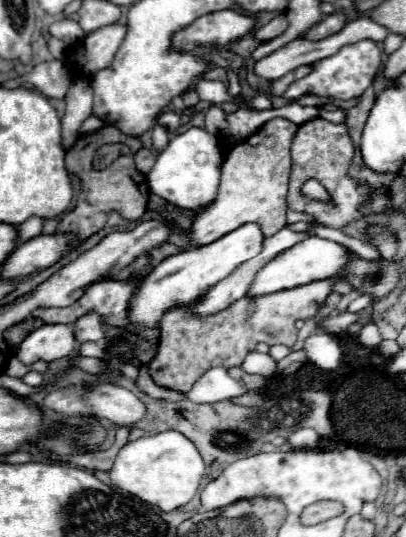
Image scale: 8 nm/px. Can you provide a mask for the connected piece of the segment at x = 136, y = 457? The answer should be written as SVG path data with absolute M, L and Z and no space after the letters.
M175 430L127 442L119 450L115 464L109 472L111 482L117 488L141 498L147 504L161 508L163 512L171 512L187 504L195 496L203 474L205 474L205 464L201 460L199 450L189 438L185 438L181 432Z

